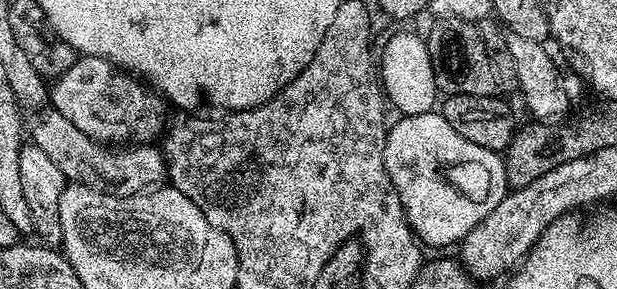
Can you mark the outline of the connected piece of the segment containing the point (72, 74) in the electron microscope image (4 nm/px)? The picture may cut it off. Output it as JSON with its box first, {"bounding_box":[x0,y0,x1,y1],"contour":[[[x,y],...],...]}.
{"bounding_box":[49,56,167,146],"contour":[[[82,56],[78,63],[72,65],[68,70],[64,70],[64,74],[57,77],[49,89],[49,103],[52,105],[53,111],[68,118],[81,133],[94,139],[96,143],[109,146],[125,145],[127,142],[133,141],[130,139],[137,132],[142,136],[148,135],[150,123],[160,119],[167,108],[167,105],[153,91],[147,90],[137,79],[123,74],[102,56]]]}

